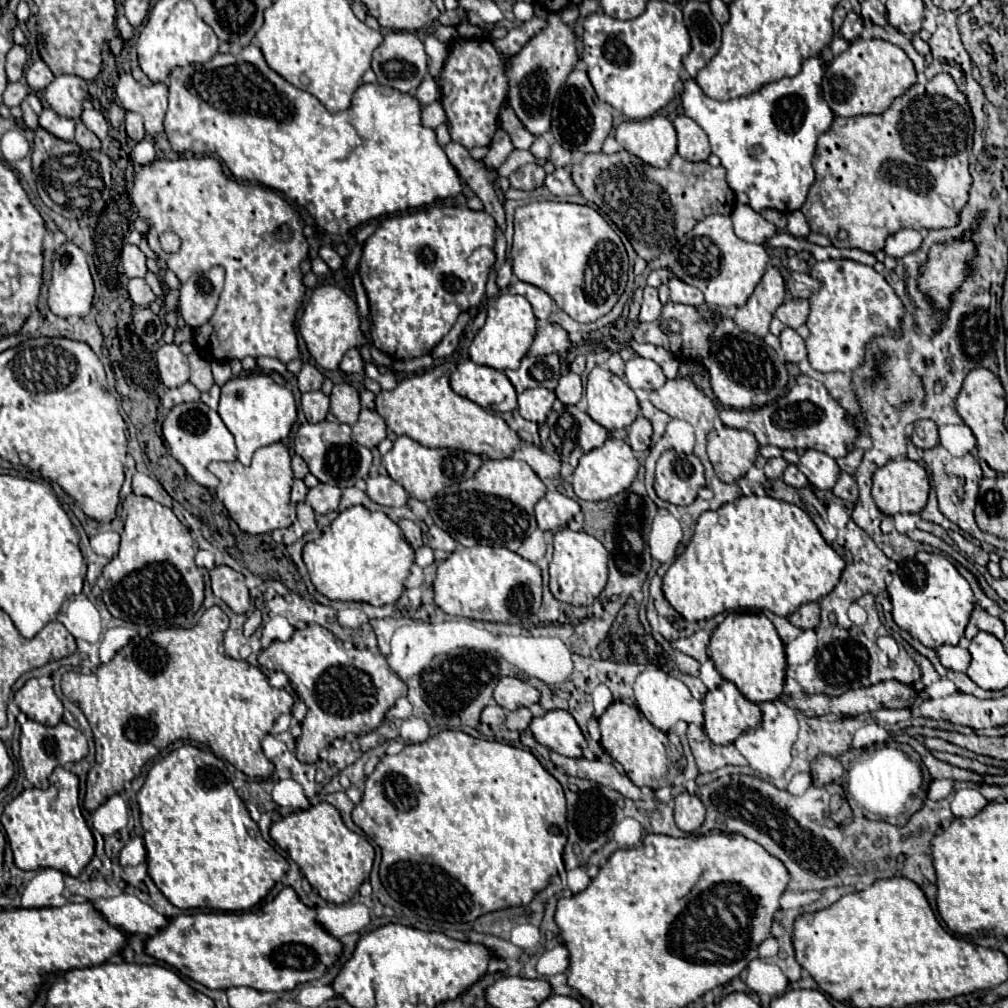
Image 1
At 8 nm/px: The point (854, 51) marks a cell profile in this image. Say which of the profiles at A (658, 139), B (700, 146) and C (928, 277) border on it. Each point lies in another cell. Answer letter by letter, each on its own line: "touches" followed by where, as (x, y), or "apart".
A: apart
B: apart
C: apart

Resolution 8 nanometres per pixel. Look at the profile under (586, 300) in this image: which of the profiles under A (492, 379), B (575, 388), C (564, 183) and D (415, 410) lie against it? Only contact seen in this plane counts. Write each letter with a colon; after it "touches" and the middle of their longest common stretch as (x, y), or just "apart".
A: apart
B: apart
C: touches (559, 199)
D: apart

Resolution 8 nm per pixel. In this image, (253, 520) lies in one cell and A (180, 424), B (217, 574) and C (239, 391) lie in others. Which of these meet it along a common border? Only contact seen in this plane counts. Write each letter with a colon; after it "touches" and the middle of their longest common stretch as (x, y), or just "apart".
A: touches (214, 473)
B: apart
C: touches (255, 451)

